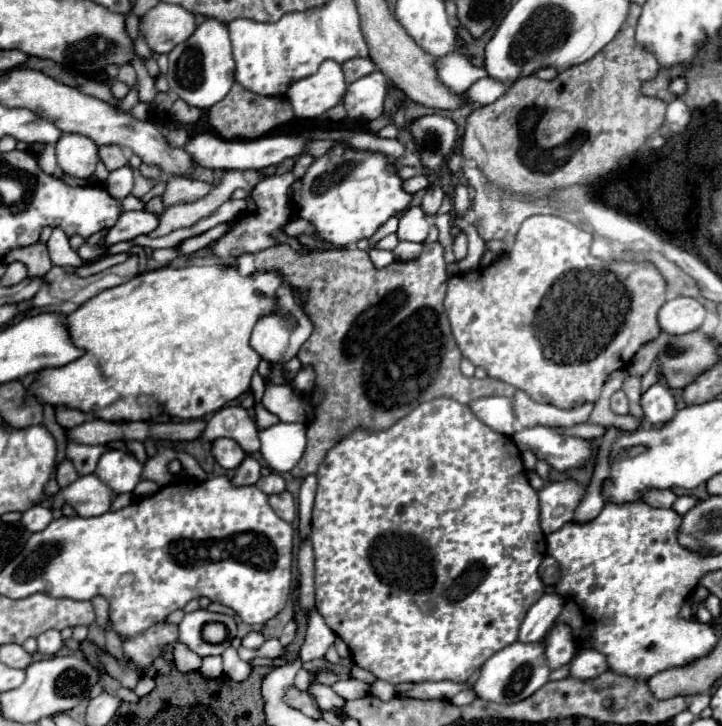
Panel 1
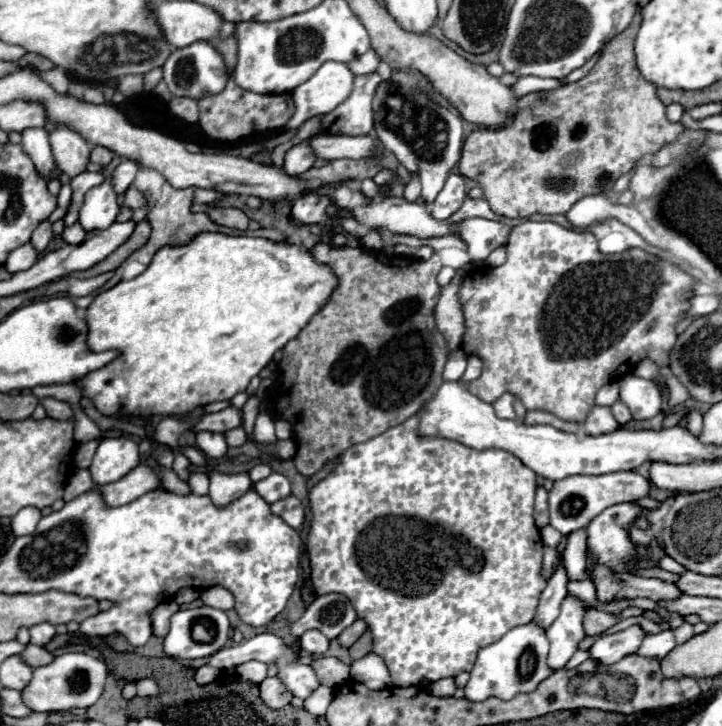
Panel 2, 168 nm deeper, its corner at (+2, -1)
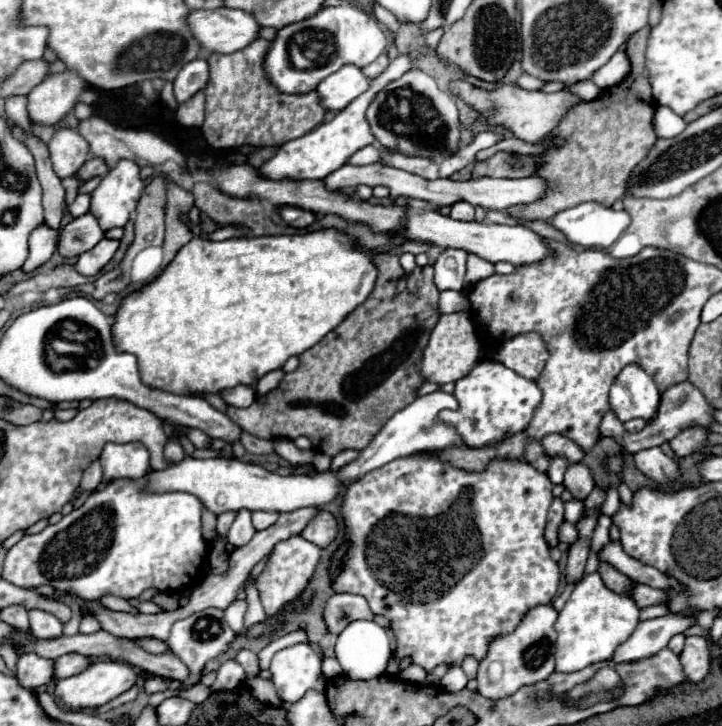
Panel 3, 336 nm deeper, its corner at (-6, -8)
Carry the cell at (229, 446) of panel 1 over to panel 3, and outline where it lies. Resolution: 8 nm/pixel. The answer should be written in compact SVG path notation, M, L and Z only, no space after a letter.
M190 429L188 431L188 439L194 443L196 449L206 449L212 445L212 437L208 437L206 433L202 433L200 429Z

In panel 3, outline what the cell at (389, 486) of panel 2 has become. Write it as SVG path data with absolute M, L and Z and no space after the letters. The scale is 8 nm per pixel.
M418 453L402 459L394 459L392 463L372 469L366 473L366 477L360 477L354 481L354 485L346 485L340 501L340 513L344 517L346 525L346 537L348 537L348 549L346 557L340 565L340 573L334 579L334 591L336 593L356 593L362 595L374 615L382 615L390 619L390 629L396 637L396 649L392 651L392 659L402 661L404 657L410 657L410 661L424 671L432 671L438 665L462 665L466 657L476 657L482 661L486 657L486 645L490 645L490 637L498 637L498 633L510 633L522 617L526 617L526 609L534 609L534 605L550 605L554 595L558 593L560 583L560 571L556 561L550 557L550 547L544 539L544 527L546 527L546 515L548 507L552 503L552 483L546 473L540 473L530 463L524 461L506 461L502 457L496 457L490 461L490 465L484 471L478 473L466 473L464 469L454 469L448 461L442 461L438 453Z

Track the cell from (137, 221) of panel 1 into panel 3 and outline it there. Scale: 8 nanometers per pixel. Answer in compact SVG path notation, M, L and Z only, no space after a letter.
M104 237L96 247L92 247L90 251L82 253L78 259L76 259L76 271L80 275L86 275L86 277L92 277L92 275L98 275L100 269L114 257L116 249L120 247L120 241L118 239L108 239Z

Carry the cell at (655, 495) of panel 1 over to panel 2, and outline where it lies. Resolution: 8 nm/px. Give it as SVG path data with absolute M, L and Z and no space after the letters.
M612 472L604 476L568 476L554 482L550 490L550 526L568 536L578 528L586 528L604 508L618 502L632 502L644 498L650 492L648 478L636 472Z

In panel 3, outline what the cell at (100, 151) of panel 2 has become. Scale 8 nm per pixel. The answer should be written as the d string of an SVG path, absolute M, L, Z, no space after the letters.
M92 157L92 159L88 159L88 161L82 165L82 169L76 173L76 177L88 181L88 179L92 179L92 177L96 177L96 175L104 177L108 171L110 171L110 169L108 169L108 165L106 165L104 159Z

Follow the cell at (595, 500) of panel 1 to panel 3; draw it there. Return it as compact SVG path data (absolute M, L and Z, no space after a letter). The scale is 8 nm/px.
M586 575L572 591L564 609L558 615L556 631L556 671L572 673L580 671L592 663L606 661L612 657L614 649L634 631L640 621L640 609L630 601L604 587L600 575Z

